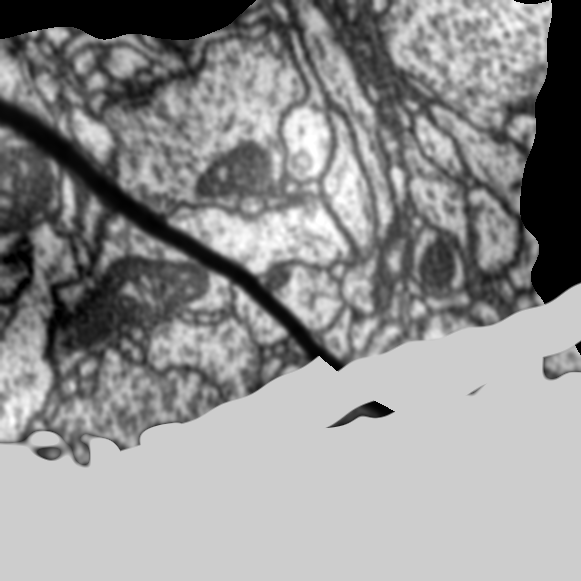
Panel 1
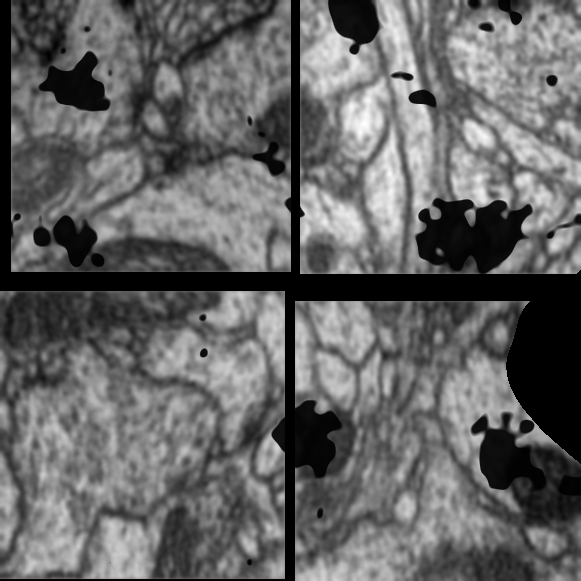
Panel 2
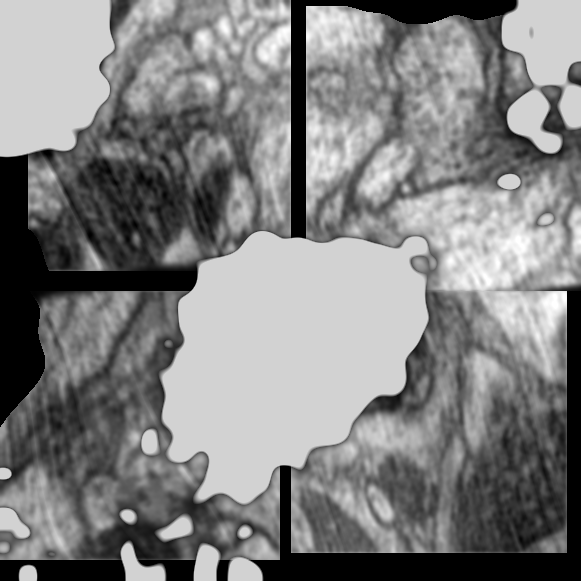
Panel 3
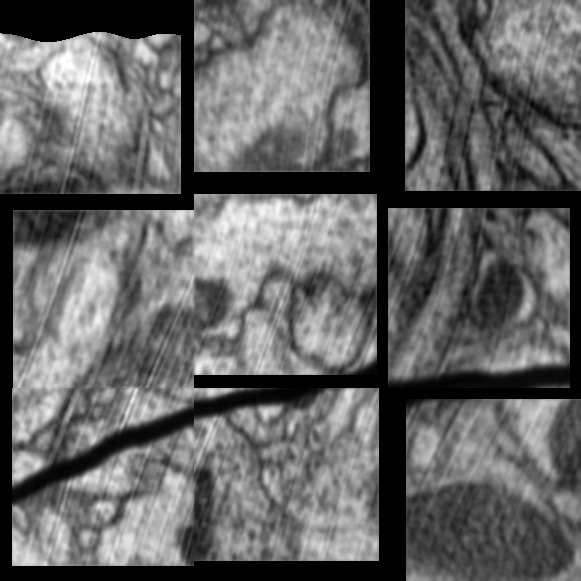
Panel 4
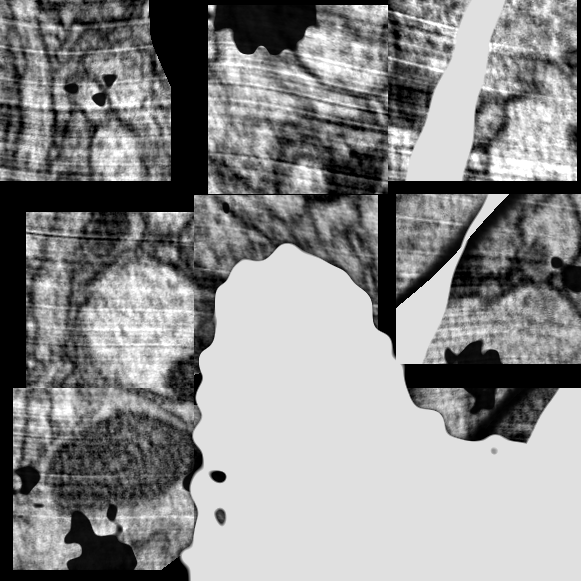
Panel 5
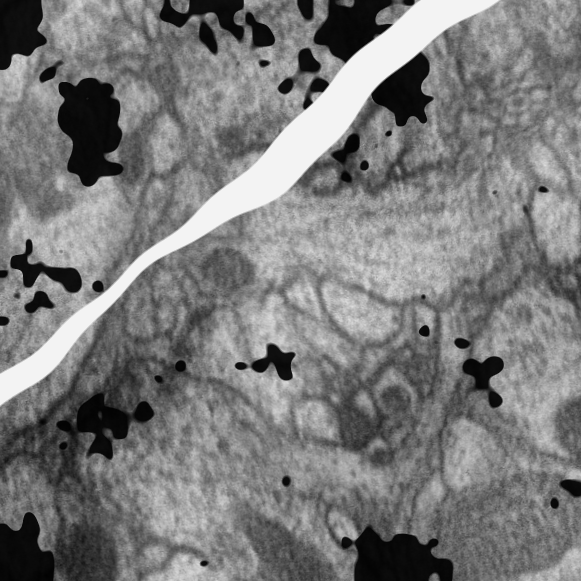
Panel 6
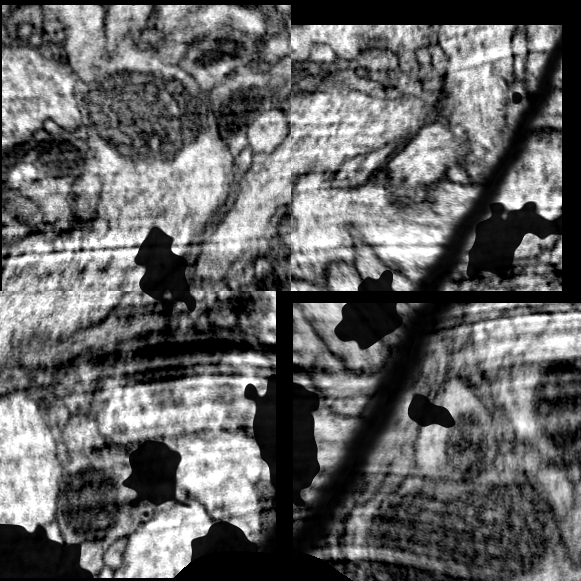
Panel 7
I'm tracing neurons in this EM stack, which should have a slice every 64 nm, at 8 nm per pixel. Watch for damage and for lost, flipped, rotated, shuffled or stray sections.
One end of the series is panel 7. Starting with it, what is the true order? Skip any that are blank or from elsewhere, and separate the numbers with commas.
7, 3, 6, 5, 4, 1, 2

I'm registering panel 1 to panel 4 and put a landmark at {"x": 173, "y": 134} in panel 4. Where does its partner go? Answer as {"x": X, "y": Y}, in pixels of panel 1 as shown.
{"x": 94, "y": 121}

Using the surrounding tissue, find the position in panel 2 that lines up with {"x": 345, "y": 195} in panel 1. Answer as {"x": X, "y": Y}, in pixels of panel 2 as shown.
{"x": 381, "y": 190}

